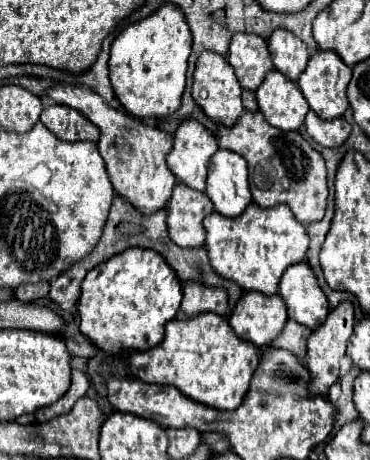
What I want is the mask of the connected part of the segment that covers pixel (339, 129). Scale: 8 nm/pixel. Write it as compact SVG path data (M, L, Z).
M310 112L306 116L306 130L310 134L310 138L326 148L336 148L342 146L346 142L346 138L350 136L350 124L344 118L336 118L336 120L322 120L320 116L316 116L314 112Z

